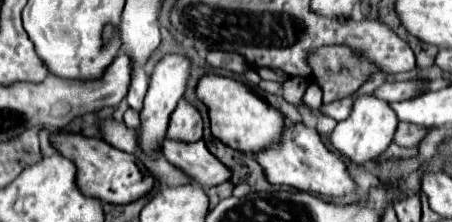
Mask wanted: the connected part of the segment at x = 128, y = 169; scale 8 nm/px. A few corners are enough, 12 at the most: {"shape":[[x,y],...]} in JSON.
{"shape":[[58,132],[78,190],[110,204],[146,196],[154,178],[134,154]]}

